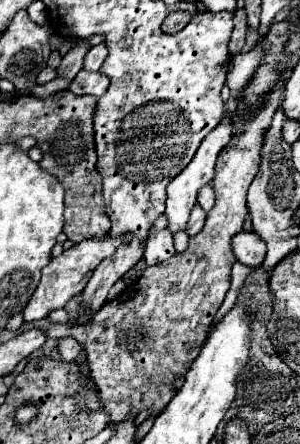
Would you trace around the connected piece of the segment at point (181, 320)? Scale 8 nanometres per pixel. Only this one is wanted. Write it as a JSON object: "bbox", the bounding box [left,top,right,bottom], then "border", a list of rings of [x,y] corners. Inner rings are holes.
{"bbox":[18,81,283,425],"border":[[[283,81],[277,83],[275,91],[265,99],[261,113],[255,115],[245,129],[237,131],[219,153],[213,177],[215,205],[207,213],[201,233],[189,239],[183,253],[175,253],[171,259],[147,267],[117,299],[111,303],[107,301],[85,327],[53,324],[42,319],[24,322],[18,330],[21,334],[41,328],[49,338],[75,337],[81,341],[87,351],[91,379],[97,385],[103,411],[109,413],[113,425],[131,415],[139,415],[143,409],[151,411],[151,415],[159,415],[183,385],[183,375],[209,333],[213,317],[229,289],[231,267],[237,261],[231,251],[231,237],[243,229],[249,213],[247,189],[259,171],[263,133],[279,107],[281,85]],[[25,325],[27,329],[23,329]]]}

